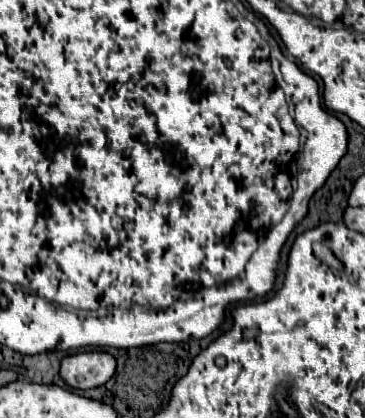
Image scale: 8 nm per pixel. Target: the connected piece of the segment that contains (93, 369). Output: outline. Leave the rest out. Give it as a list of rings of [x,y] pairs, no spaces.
[[[79,352],[61,360],[59,376],[63,382],[77,390],[97,388],[115,372],[115,360],[107,352]]]

